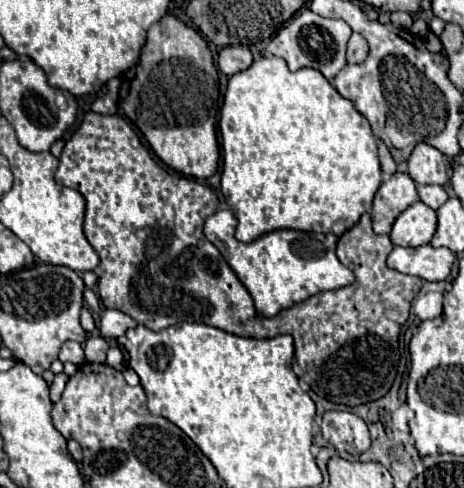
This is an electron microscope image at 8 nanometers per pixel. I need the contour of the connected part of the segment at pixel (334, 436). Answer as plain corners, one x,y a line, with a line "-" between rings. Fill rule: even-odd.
338,410
324,412
320,430
322,436
340,452
344,450
350,452
352,456
358,456
370,448
368,426
360,416
352,412
338,412

